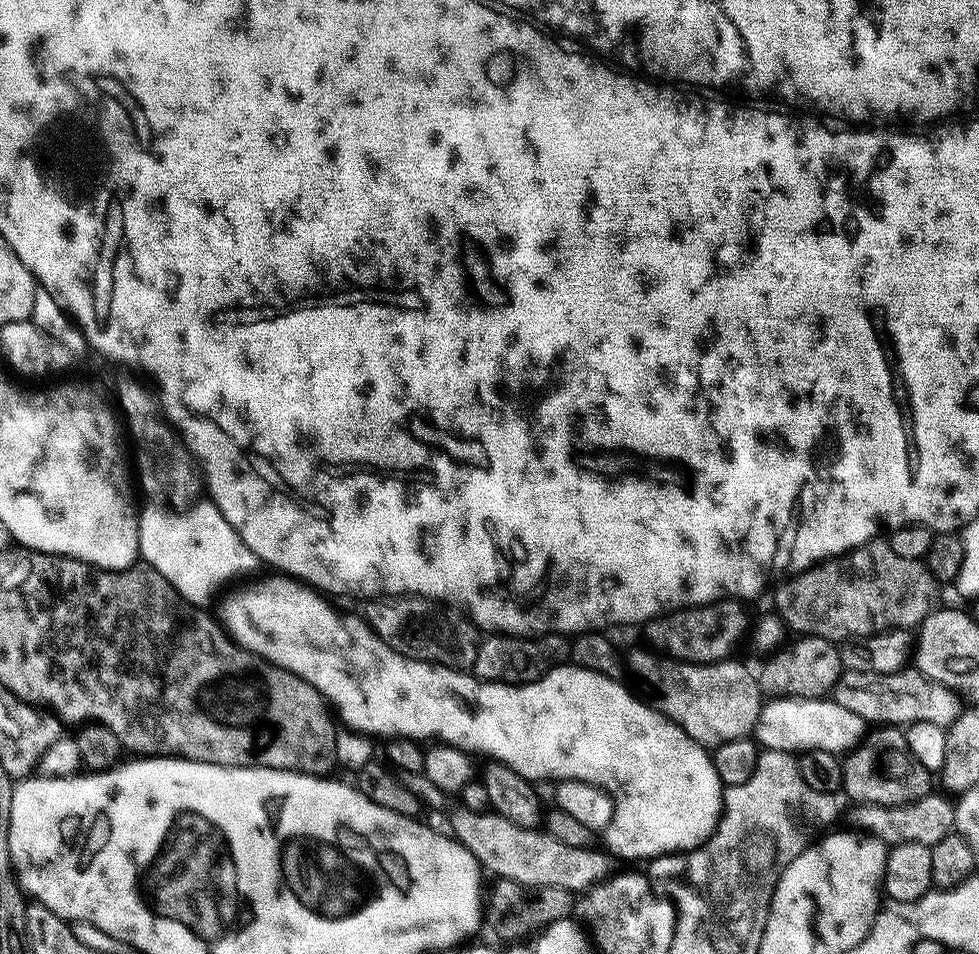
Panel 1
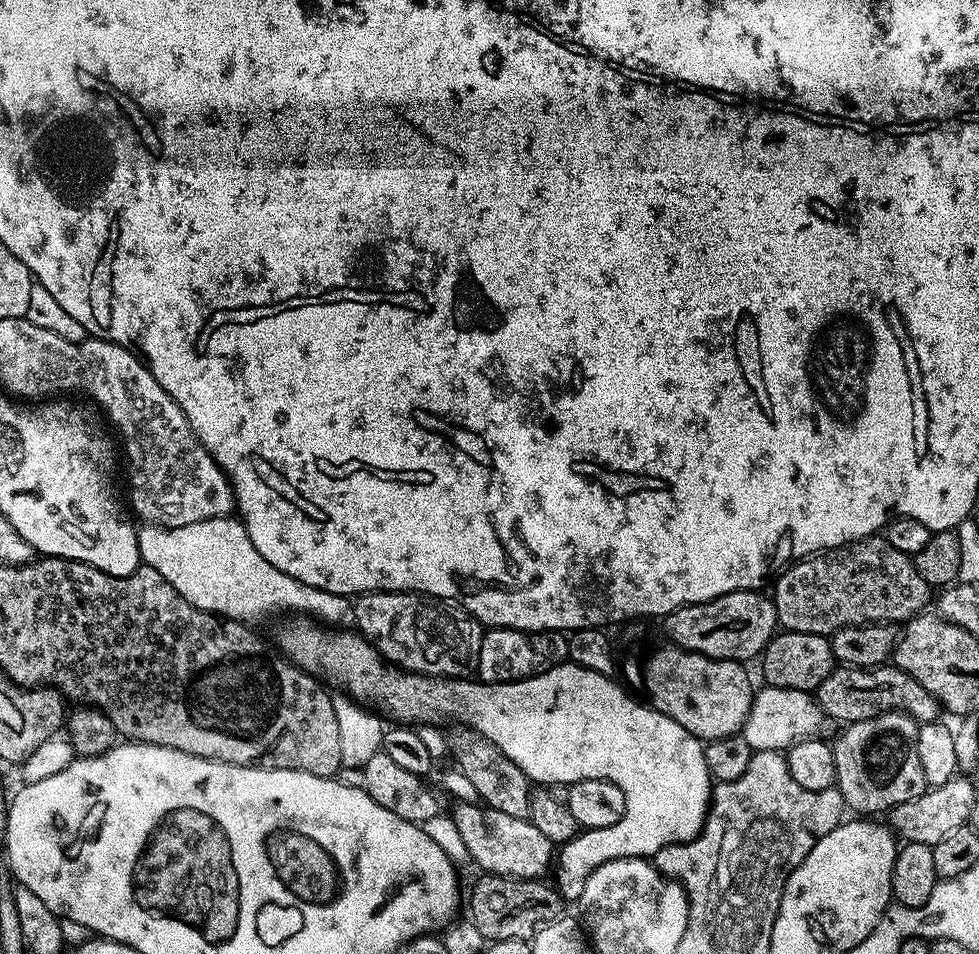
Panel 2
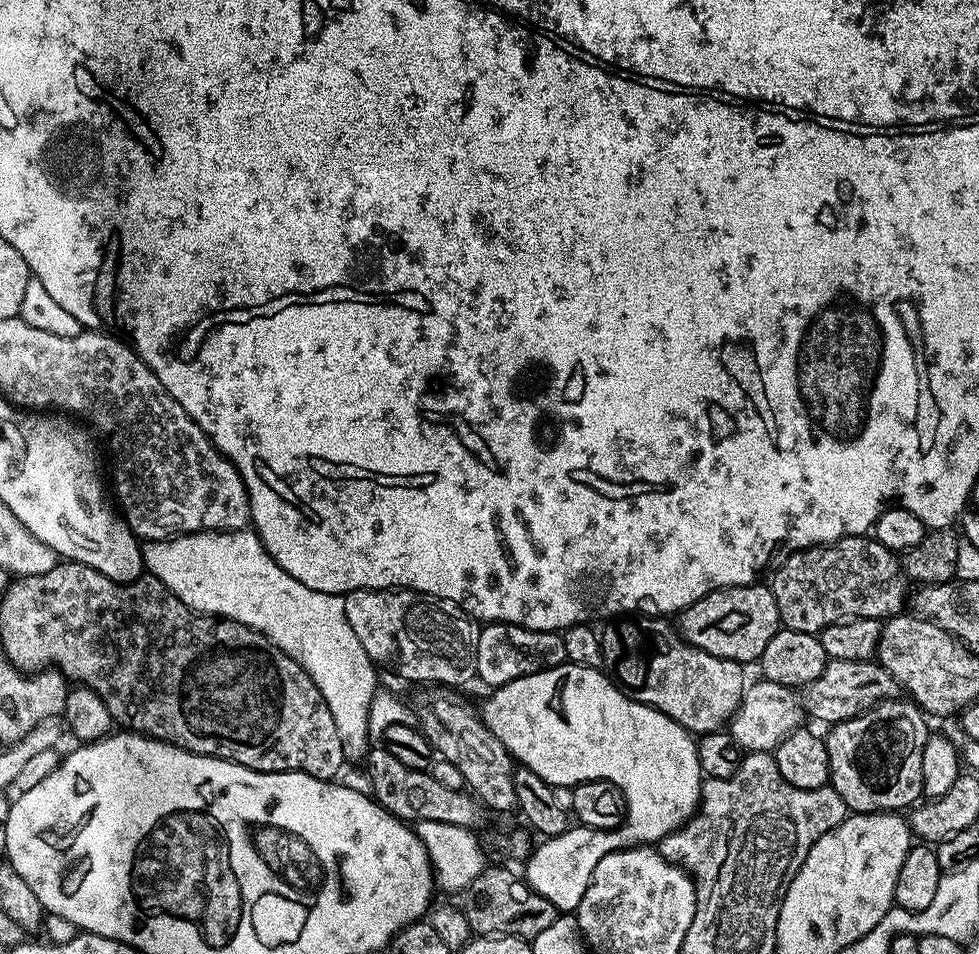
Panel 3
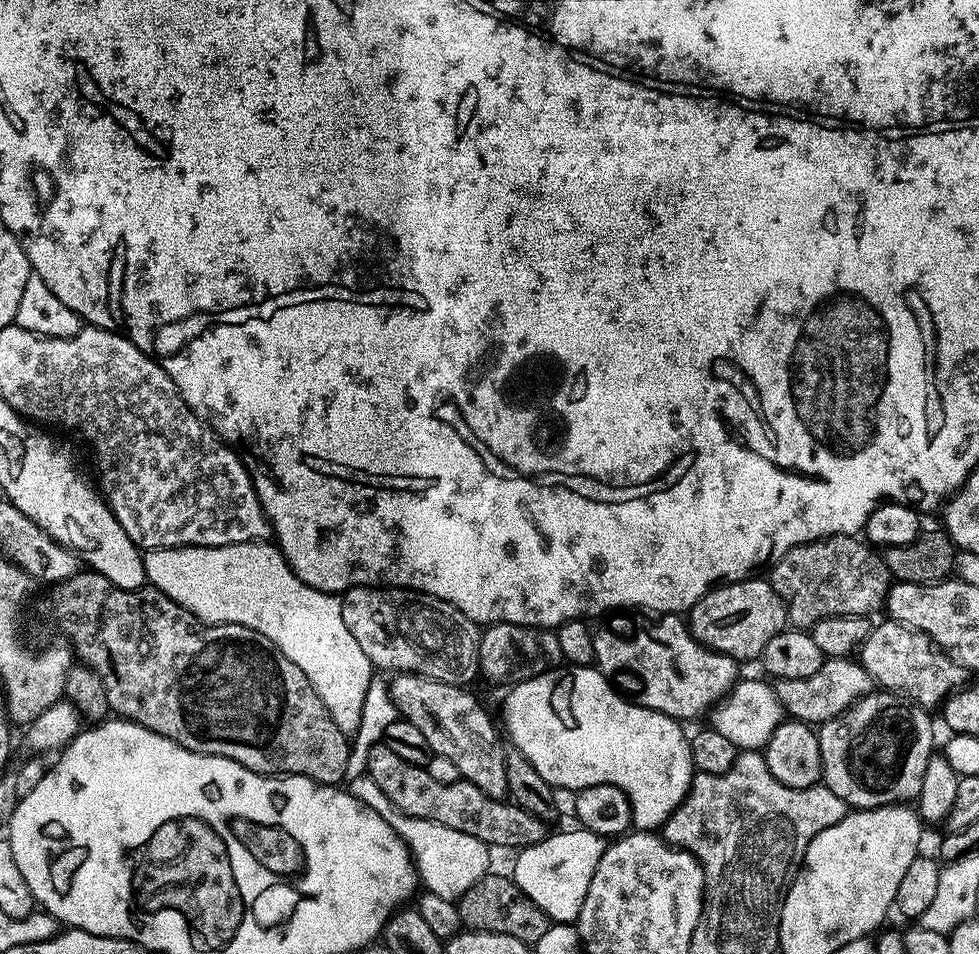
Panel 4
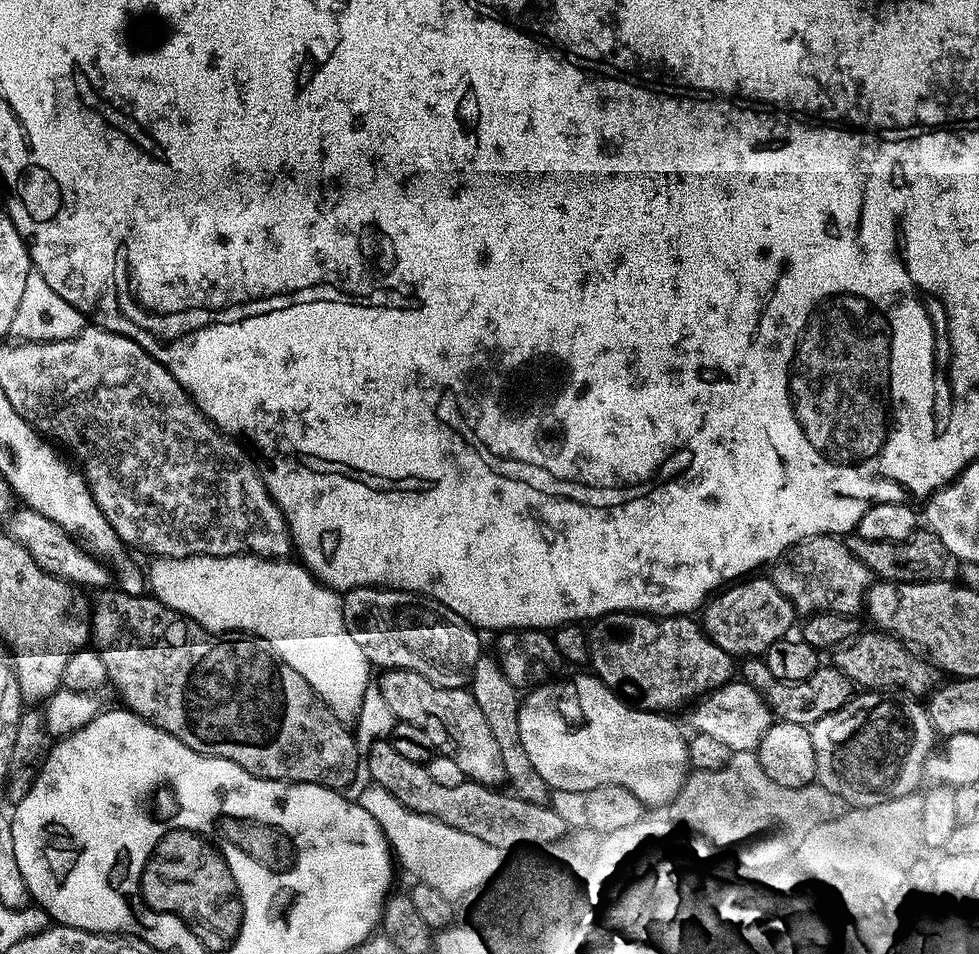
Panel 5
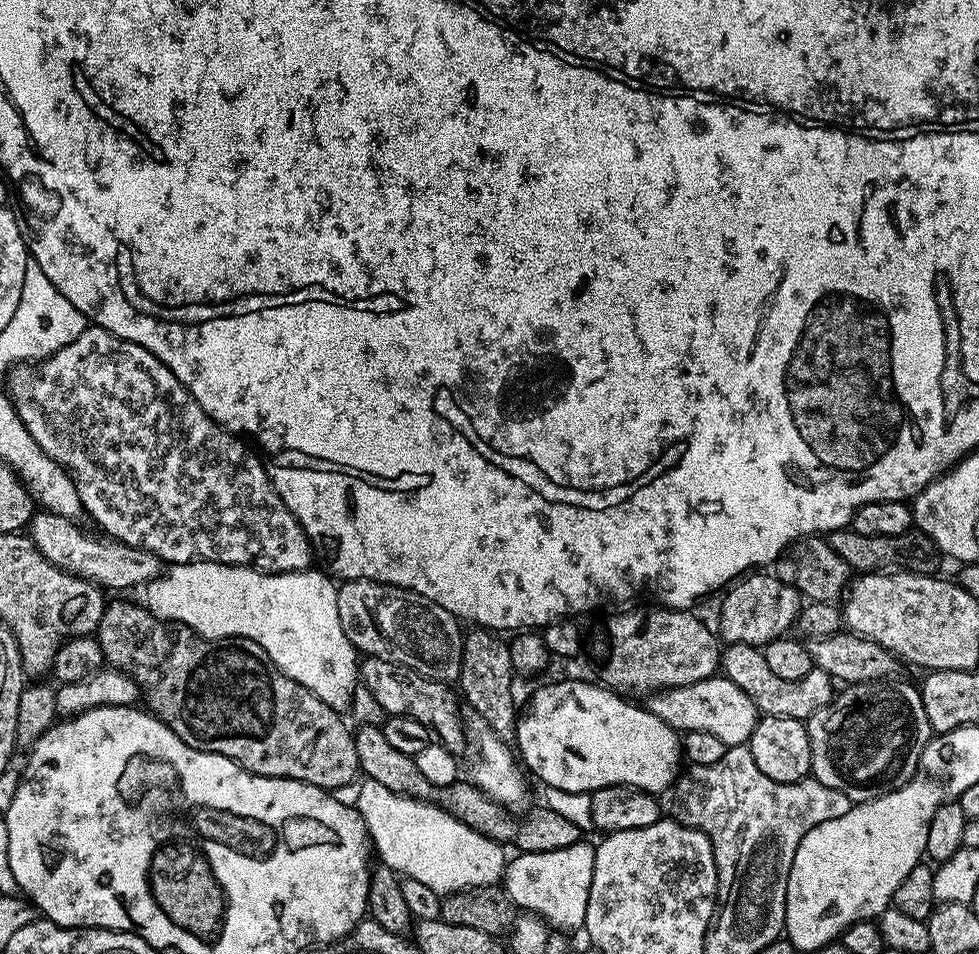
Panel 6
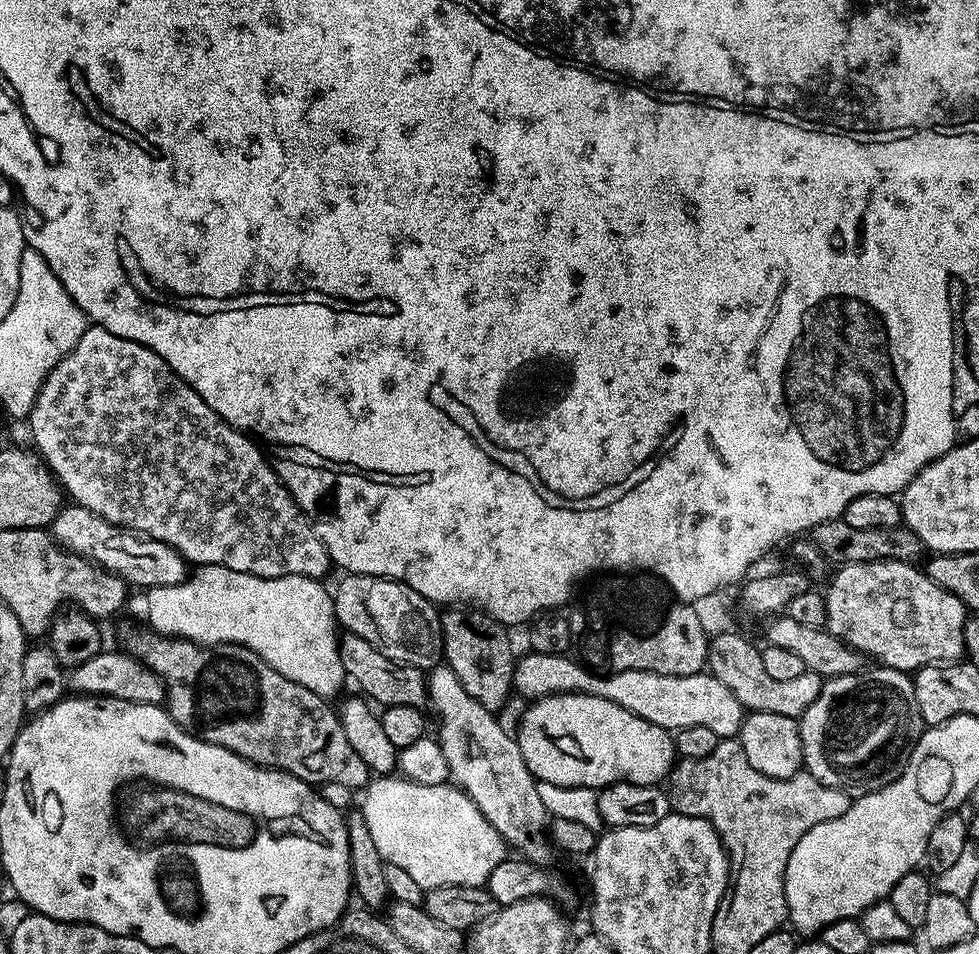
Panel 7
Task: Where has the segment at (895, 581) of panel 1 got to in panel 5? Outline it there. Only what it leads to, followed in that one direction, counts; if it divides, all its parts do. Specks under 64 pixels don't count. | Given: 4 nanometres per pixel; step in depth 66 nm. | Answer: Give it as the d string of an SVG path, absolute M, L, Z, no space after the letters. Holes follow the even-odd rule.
M812 536L808 540L801 540L799 543L792 545L779 557L775 564L771 567L772 573L770 573L770 579L773 584L778 586L778 590L783 594L784 597L792 601L792 607L797 612L797 615L807 618L811 615L817 614L817 612L834 612L842 613L844 615L855 615L856 611L861 611L861 608L865 605L867 599L867 592L871 588L874 582L874 575L870 571L867 564L860 559L859 556L853 554L853 552L848 548L847 543L841 538L836 536Z

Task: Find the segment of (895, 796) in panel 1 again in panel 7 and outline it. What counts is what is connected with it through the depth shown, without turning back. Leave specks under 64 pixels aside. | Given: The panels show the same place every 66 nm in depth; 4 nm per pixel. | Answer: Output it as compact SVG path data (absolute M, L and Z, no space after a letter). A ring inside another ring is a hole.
M872 666L845 676L825 679L818 698L810 702L807 710L798 717L804 768L809 776L826 786L841 788L849 794L878 792L892 780L900 777L900 771L908 762L908 755L925 730L925 722L914 698L912 676L896 668Z

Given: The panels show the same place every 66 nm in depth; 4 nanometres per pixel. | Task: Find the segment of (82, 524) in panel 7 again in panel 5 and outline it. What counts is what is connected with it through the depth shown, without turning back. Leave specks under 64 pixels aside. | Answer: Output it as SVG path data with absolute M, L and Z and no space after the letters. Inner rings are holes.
M20 506L7 517L6 523L8 523L7 535L12 536L24 546L30 554L30 558L34 558L34 562L38 562L38 566L42 566L42 570L67 580L69 584L84 588L87 588L86 586L105 587L104 589L109 587L109 585L107 586L109 565L103 559L93 556L79 540L74 538L73 533L60 528L58 522L38 514L38 510Z

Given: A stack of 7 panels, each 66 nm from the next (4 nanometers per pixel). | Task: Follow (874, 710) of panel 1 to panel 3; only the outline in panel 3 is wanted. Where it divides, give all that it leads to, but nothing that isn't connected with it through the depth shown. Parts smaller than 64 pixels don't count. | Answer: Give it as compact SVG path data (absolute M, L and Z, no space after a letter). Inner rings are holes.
M829 660L822 670L822 674L818 674L818 678L814 678L814 682L804 685L799 697L800 705L811 719L813 716L814 719L821 720L824 726L831 726L869 712L875 704L893 699L897 692L896 679L879 662Z

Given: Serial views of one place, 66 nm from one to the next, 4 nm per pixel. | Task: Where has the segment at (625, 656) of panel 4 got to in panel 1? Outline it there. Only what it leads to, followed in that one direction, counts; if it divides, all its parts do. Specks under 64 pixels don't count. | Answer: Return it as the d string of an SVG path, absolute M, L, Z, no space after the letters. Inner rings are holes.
M643 647L629 650L626 668L636 675L636 684L647 703L666 719L673 720L691 740L711 750L722 742L748 736L755 729L762 693L753 669L751 672L736 658L715 664L689 664L665 658L651 647Z

